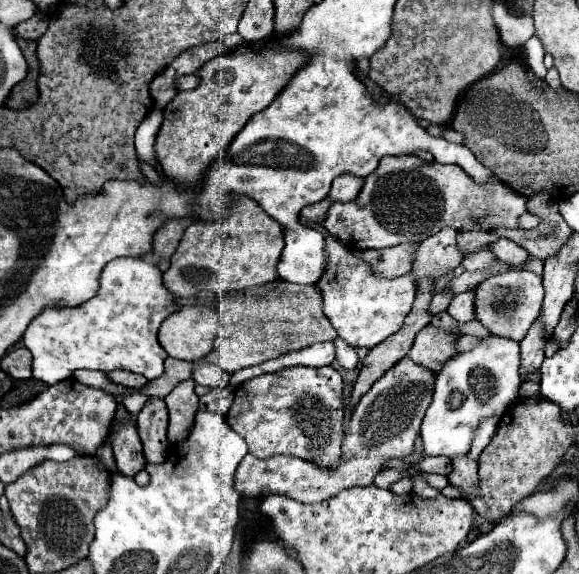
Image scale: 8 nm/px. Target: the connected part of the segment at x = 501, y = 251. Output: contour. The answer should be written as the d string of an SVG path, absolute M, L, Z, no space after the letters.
M497 239L493 243L487 245L487 249L499 259L499 261L507 261L513 265L521 265L529 259L529 253L521 247L517 247L515 243L511 243L509 239Z

